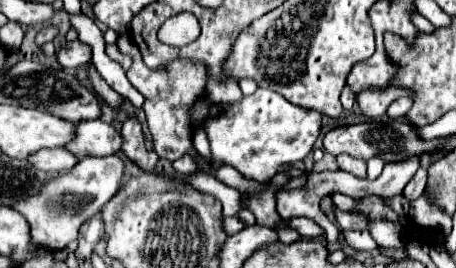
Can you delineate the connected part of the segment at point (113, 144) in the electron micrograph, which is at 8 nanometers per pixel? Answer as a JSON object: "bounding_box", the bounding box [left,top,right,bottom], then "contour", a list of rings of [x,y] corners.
{"bounding_box":[66,119,122,159],"contour":[[[88,119],[88,121],[78,121],[74,125],[74,139],[66,143],[66,149],[78,159],[104,157],[118,153],[120,143],[122,139],[110,123],[104,123],[100,119]]]}

